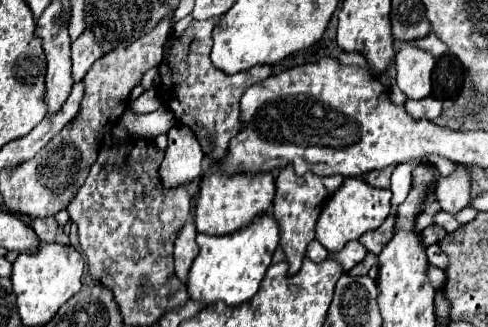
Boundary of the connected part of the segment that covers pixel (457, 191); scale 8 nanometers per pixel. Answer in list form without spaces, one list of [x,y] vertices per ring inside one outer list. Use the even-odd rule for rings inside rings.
[[[457,164],[453,178],[437,180],[437,186],[435,186],[437,202],[441,204],[445,212],[453,216],[469,206],[469,194],[471,194],[471,182],[469,182],[469,172],[465,170],[465,166]]]

